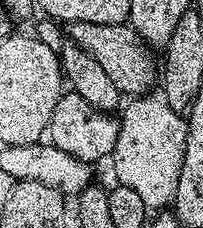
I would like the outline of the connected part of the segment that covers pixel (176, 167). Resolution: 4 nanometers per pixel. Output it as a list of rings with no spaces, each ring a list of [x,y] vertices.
[[[140,95],[128,100],[126,105],[122,110],[123,117],[118,118],[119,134],[113,154],[114,180],[125,187],[133,187],[148,210],[166,210],[175,200],[177,179],[185,155],[187,123],[184,114],[173,111],[161,95]]]

